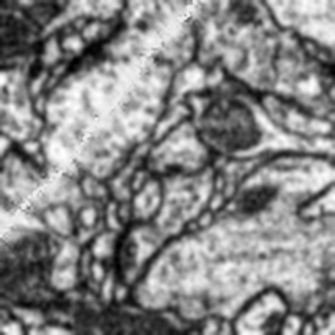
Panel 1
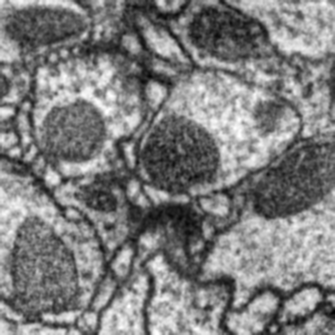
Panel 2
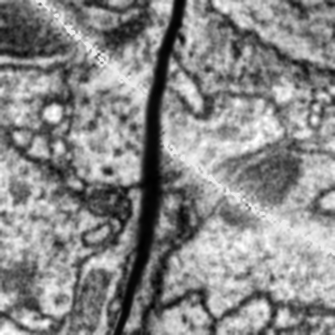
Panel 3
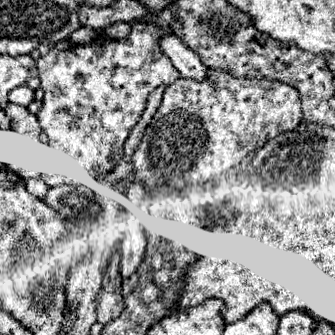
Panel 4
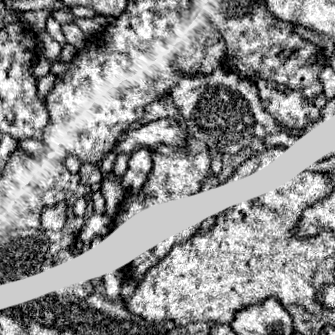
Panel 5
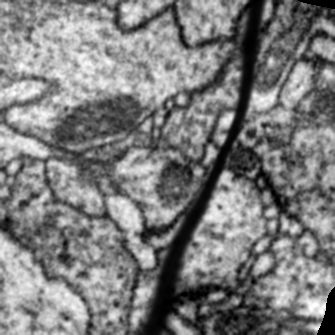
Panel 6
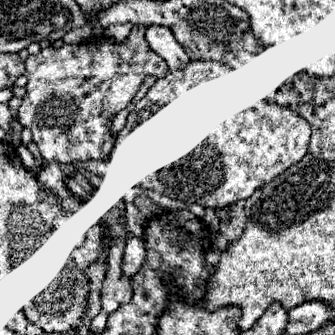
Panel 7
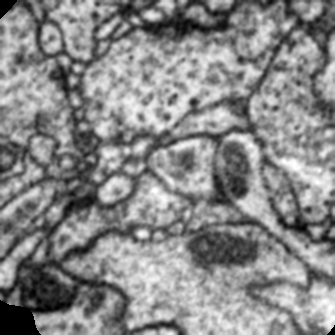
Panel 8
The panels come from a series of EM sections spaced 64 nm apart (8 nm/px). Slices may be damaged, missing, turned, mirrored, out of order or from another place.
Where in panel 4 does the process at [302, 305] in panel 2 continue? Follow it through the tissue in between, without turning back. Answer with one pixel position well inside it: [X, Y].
[295, 326]

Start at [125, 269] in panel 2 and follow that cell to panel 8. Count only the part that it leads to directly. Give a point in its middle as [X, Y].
[119, 186]

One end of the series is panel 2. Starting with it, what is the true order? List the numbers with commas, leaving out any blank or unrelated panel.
2, 7, 4, 3, 6, 8, 1, 5

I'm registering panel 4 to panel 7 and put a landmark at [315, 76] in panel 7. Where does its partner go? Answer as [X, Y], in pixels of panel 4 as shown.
[304, 50]

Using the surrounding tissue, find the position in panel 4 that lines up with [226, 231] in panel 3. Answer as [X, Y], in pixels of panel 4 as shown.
[248, 210]

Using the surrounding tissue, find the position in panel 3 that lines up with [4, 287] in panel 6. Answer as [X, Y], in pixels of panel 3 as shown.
[289, 4]

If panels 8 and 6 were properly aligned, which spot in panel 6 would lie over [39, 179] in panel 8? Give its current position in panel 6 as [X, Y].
[267, 107]

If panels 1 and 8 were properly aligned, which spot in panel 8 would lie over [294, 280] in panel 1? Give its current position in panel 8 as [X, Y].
[197, 334]

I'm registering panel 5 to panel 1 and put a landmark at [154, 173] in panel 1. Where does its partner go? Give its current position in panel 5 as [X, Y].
[141, 153]

